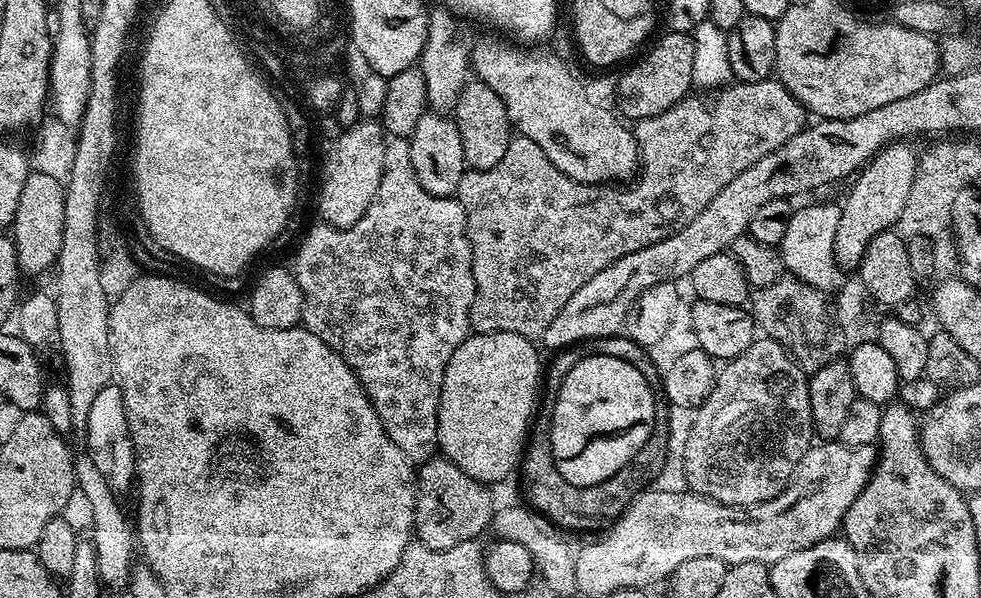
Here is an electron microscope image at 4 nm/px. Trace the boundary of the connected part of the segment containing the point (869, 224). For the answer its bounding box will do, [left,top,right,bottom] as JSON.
[833,143,918,269]

